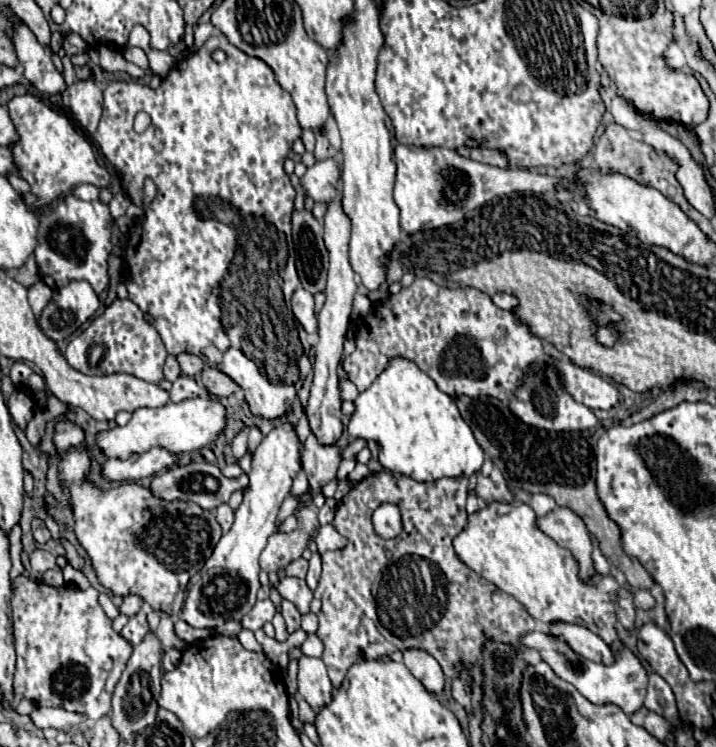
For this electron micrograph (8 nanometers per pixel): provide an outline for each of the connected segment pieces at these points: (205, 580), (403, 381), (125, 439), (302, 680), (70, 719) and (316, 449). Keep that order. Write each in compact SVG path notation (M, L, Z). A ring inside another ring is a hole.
M281 423L279 427L271 429L261 439L261 443L257 445L257 449L253 453L251 471L247 475L249 485L243 491L243 503L235 509L233 527L227 533L221 535L219 543L213 549L213 555L205 561L201 571L189 579L187 599L185 599L185 605L181 609L181 619L187 621L191 627L215 629L221 623L225 623L225 619L229 619L229 617L233 617L235 621L241 621L241 617L247 615L247 611L251 611L251 607L255 605L257 591L261 587L261 583L259 583L259 555L261 555L263 547L267 545L269 535L275 531L275 517L279 513L279 507L281 507L283 499L289 495L291 483L293 483L293 479L297 477L297 473L301 469L301 449L303 449L303 445L301 445L301 441L297 437L297 431L293 429L291 423Z
M393 357L381 371L381 375L371 383L371 387L359 393L359 397L353 403L355 411L347 425L349 435L361 439L373 439L379 445L379 463L391 473L401 473L415 481L435 481L441 477L459 477L459 475L469 477L477 473L483 465L485 453L475 441L467 423L463 421L455 401L447 393L439 391L435 381L405 357Z
M197 397L197 399L185 399L181 403L165 403L163 407L141 407L135 409L127 425L115 425L107 431L99 431L95 441L103 457L111 459L127 459L135 453L147 453L153 447L161 447L173 455L199 451L201 447L209 445L217 439L217 435L223 431L227 419L225 419L225 407L219 401L213 401L209 397Z
M299 657L299 693L307 699L313 711L331 701L333 685L327 677L325 663L315 657Z
M35 707L31 711L31 721L39 727L39 729L45 729L45 727L55 727L59 731L65 731L71 723L81 723L85 721L83 715L75 715L75 713L69 713L69 711L63 711L63 709L47 709L47 707Z
M309 433L303 449L303 471L307 473L311 489L321 491L325 483L333 481L341 459L337 445L321 445L317 437Z

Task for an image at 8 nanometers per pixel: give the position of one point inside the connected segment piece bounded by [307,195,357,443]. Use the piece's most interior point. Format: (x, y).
(324, 410)

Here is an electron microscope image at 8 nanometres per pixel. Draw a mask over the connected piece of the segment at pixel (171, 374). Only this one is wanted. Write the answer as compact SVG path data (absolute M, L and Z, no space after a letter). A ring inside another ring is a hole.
M169 355L169 357L167 357L165 367L163 367L163 375L165 375L165 379L167 379L167 381L175 381L175 379L181 375L179 363L177 363L177 359L175 359L173 355Z

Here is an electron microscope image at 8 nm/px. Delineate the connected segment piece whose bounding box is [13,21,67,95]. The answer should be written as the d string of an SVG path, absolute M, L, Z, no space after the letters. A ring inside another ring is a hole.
M15 23L15 51L19 55L21 65L25 67L25 79L33 83L41 93L57 95L65 91L65 79L55 69L51 57L45 53L43 45L31 33L25 23Z

